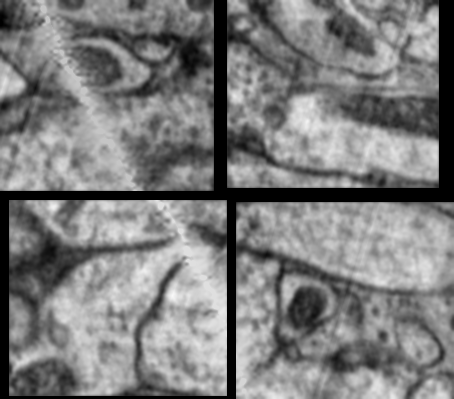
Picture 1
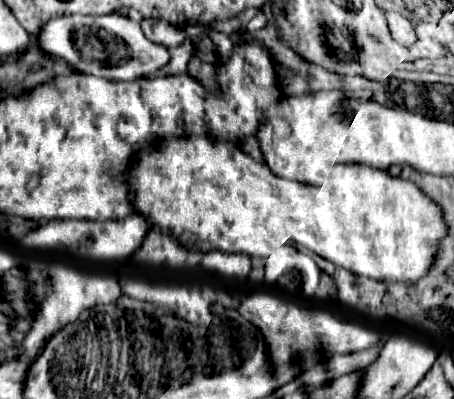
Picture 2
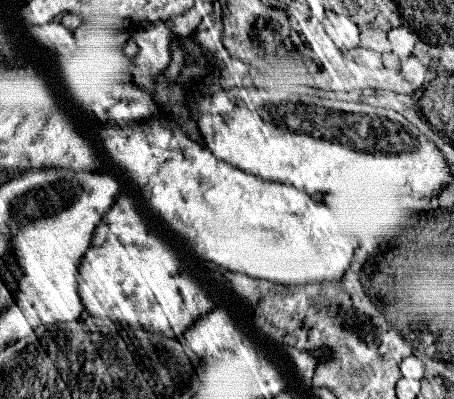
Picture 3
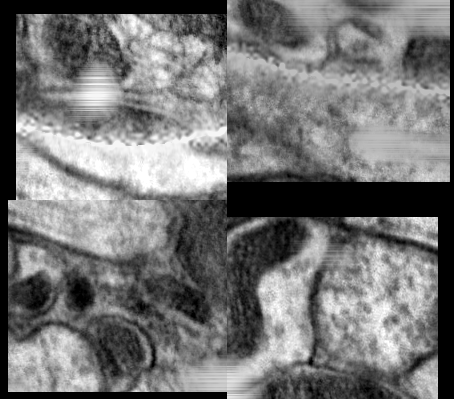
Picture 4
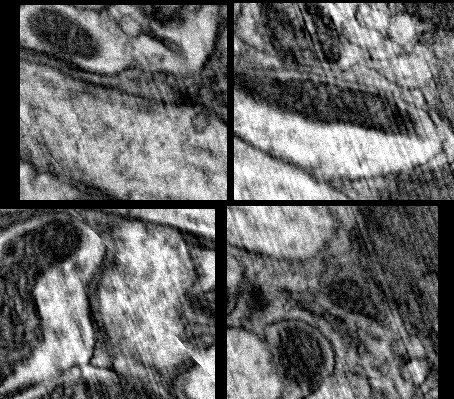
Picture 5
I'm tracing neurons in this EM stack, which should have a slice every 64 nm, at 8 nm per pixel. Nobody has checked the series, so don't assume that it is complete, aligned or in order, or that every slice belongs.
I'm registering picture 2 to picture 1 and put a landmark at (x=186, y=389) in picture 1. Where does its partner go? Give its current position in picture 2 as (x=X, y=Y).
(x=158, y=298)

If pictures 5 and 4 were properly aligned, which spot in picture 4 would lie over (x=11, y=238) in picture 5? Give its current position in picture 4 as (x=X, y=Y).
(x=232, y=237)

